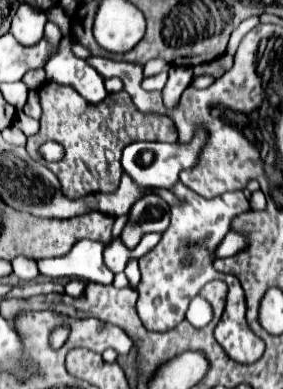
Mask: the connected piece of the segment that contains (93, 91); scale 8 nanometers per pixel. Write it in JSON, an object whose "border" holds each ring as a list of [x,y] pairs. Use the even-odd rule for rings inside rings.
{"border":[[[59,51],[47,63],[47,79],[75,87],[89,103],[99,103],[107,97],[103,77],[87,63],[77,59],[71,51]]]}

